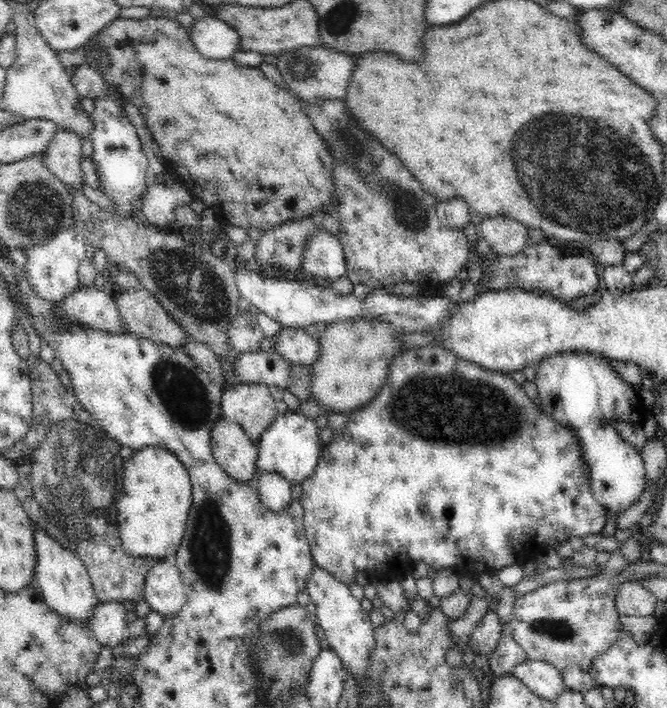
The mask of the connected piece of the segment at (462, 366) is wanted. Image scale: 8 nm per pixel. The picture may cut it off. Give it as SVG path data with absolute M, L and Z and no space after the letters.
M438 345L405 350L400 358L396 358L396 362L392 362L392 374L376 398L355 409L350 415L342 432L335 433L331 442L324 445L314 472L301 483L302 496L299 498L303 508L305 535L314 562L340 582L348 585L355 580L356 572L374 570L382 575L382 572L388 572L390 568L390 576L398 578L401 571L412 566L412 562L420 561L437 571L452 568L459 576L475 577L486 572L495 575L506 566L522 566L525 562L535 561L548 546L566 542L570 536L582 538L586 534L598 534L602 528L606 528L604 514L607 506L598 503L592 493L591 471L587 462L583 461L583 442L568 427L560 425L534 402L530 402L523 386L516 384L509 374L484 372L482 367L460 359L459 355Z

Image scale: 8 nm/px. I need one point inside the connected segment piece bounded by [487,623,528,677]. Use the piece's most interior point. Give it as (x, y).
(508, 653)

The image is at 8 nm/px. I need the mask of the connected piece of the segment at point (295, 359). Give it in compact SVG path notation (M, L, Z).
M284 327L273 336L273 350L292 365L310 366L320 355L318 339L317 335L308 335L303 328Z

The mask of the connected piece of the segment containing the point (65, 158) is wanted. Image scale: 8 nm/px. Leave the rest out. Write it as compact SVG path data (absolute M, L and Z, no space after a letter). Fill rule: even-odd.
M59 127L52 137L51 145L40 155L49 168L65 185L79 189L85 182L80 170L83 157L78 135Z

